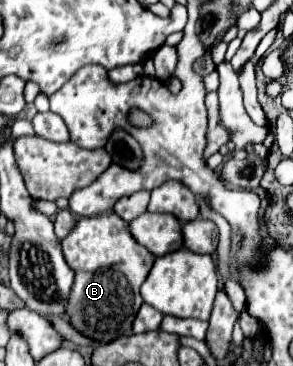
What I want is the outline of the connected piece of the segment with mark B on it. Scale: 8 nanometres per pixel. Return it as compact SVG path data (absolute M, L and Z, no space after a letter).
M115 212L81 218L71 234L61 240L61 248L69 268L75 272L65 312L69 324L95 344L107 344L119 336L131 334L133 320L143 304L139 288L155 258L129 236L127 222Z

